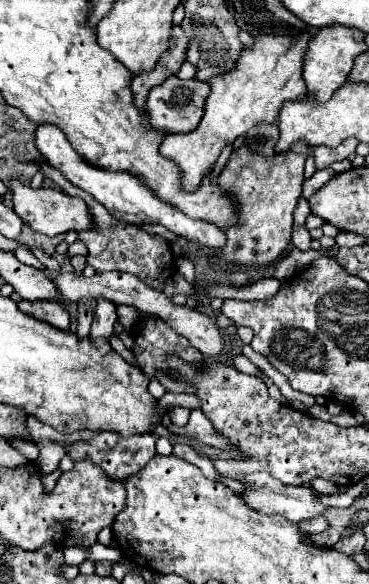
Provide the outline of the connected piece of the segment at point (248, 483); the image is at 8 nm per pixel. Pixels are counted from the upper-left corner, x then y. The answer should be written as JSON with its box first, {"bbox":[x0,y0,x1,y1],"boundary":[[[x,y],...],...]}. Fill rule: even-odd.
{"bbox":[235,472,325,522],"boundary":[[[255,472],[249,476],[235,476],[235,480],[239,480],[243,484],[241,500],[249,508],[255,508],[259,514],[265,514],[265,516],[279,514],[279,516],[287,518],[289,522],[301,522],[301,520],[309,520],[309,518],[325,514],[325,506],[319,502],[317,494],[305,486],[285,486],[279,480],[275,480],[273,476],[267,476],[263,472]]]}

